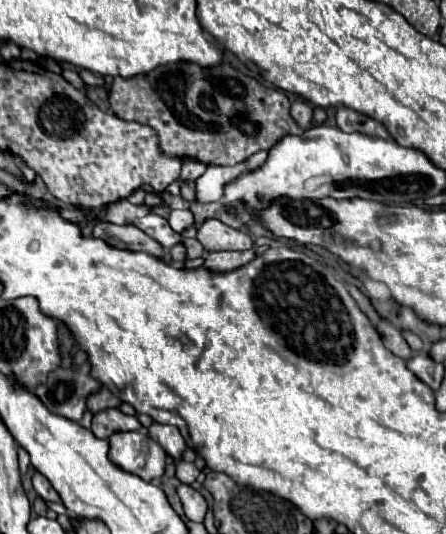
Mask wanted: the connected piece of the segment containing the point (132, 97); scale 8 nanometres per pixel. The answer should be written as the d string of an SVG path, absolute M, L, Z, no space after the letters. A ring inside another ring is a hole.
M168 63L156 67L150 73L136 75L132 79L114 77L110 89L110 107L124 121L138 121L152 125L162 143L162 151L170 157L192 157L204 165L236 165L258 153L270 149L284 135L300 135L302 129L290 115L290 101L284 93L272 87L264 87L254 77L244 75L228 63L216 67L200 67L196 63Z

